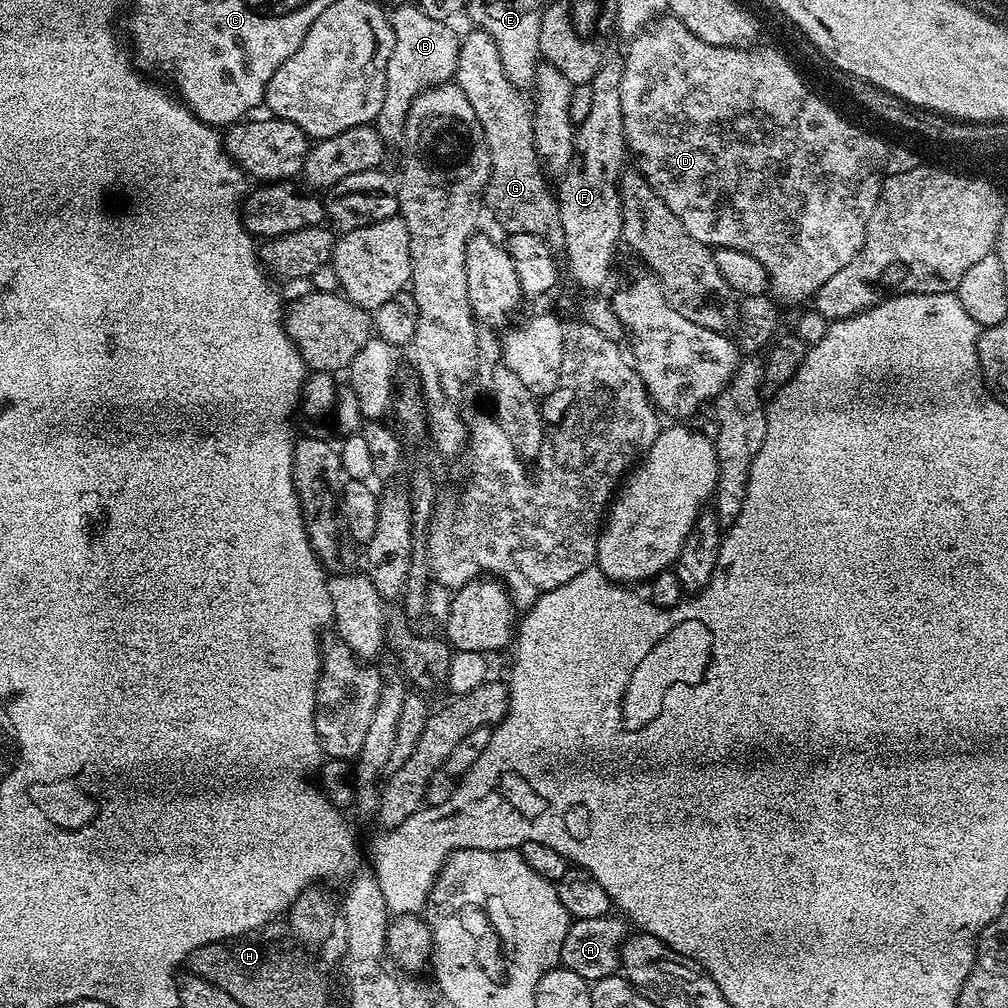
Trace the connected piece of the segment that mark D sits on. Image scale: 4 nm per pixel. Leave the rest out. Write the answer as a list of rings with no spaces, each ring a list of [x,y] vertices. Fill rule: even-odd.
[[[671,14],[661,15],[643,28],[637,36],[627,41],[628,53],[622,56],[622,118],[624,119],[624,139],[629,153],[636,155],[635,167],[648,179],[651,186],[678,214],[682,226],[698,238],[698,242],[717,248],[733,248],[750,254],[750,258],[758,258],[768,275],[770,292],[777,301],[789,300],[796,304],[799,300],[811,301],[816,291],[825,285],[838,270],[850,266],[850,262],[862,250],[862,242],[866,238],[866,226],[870,222],[870,214],[874,214],[874,206],[880,197],[880,188],[884,185],[886,169],[884,163],[890,156],[890,150],[881,146],[877,140],[869,139],[856,128],[848,127],[839,116],[824,106],[815,96],[805,92],[803,84],[793,75],[779,54],[776,46],[770,48],[752,48],[756,46],[733,46],[723,48],[710,42],[702,42],[679,20]]]

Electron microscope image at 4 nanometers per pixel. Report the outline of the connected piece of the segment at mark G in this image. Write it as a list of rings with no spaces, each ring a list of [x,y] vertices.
[[[472,30],[468,37],[465,35],[461,39],[454,80],[466,94],[470,106],[474,106],[490,150],[492,169],[486,189],[486,208],[496,215],[505,233],[525,232],[549,242],[563,241],[558,196],[553,189],[552,192],[548,189],[549,177],[536,153],[533,113],[520,97],[523,96],[521,89],[506,78],[498,46],[494,46],[486,33]]]

